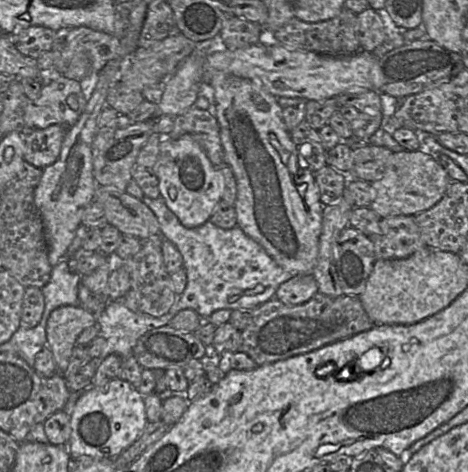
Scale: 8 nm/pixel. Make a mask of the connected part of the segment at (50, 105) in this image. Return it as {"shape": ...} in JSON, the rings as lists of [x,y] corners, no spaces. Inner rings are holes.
{"shape":[[[52,70],[42,84],[39,97],[34,100],[28,98],[24,111],[25,124],[30,129],[44,129],[52,124],[69,129],[77,122],[87,103],[79,81],[65,78]],[[71,94],[78,97],[76,110],[67,103]]]}

